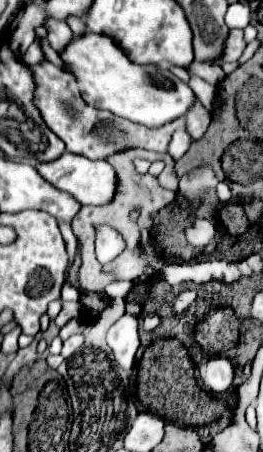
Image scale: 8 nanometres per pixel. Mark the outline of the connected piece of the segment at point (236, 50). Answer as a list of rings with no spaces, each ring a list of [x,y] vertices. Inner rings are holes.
[[[231,30],[229,32],[229,38],[227,38],[227,44],[225,44],[225,50],[223,50],[223,56],[219,60],[215,60],[213,64],[225,64],[225,62],[235,62],[241,58],[243,50],[247,48],[247,42],[243,38],[243,30]]]

